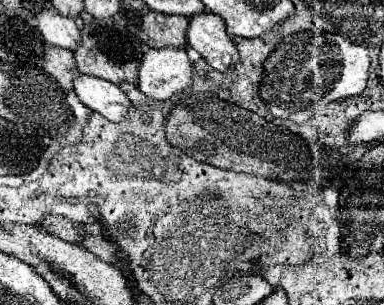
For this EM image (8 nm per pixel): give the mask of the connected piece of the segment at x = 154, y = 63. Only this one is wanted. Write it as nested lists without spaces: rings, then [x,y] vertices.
[[[149,49],[139,67],[139,89],[157,101],[183,93],[193,83],[193,63],[185,49]]]

